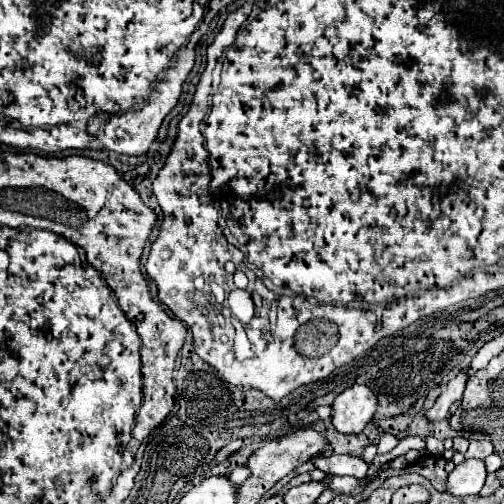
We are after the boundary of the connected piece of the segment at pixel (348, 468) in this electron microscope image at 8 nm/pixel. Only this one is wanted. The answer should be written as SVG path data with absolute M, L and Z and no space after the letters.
M317 456L315 466L329 476L355 476L359 480L363 480L369 470L369 464L357 456Z

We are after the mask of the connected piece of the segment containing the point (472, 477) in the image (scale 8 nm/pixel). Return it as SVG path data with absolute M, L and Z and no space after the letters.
M465 460L455 466L455 470L447 478L447 492L451 496L471 496L479 494L485 484L485 464L483 460Z

